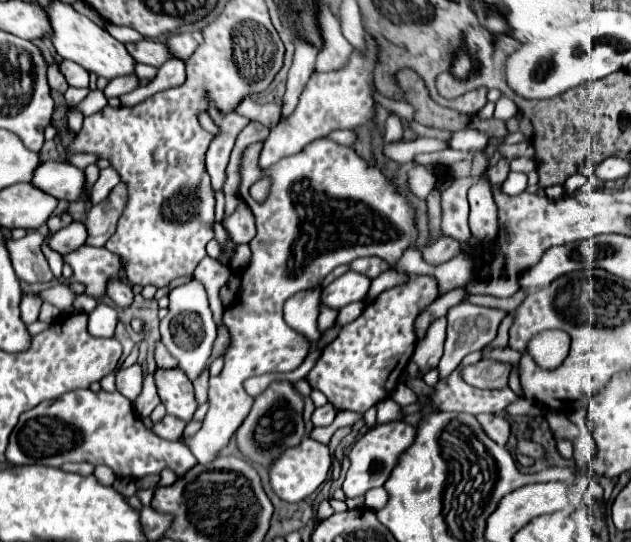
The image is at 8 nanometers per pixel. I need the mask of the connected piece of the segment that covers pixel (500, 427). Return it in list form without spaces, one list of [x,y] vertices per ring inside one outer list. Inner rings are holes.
[[[478,414],[476,416],[482,430],[486,430],[486,434],[498,442],[500,446],[504,446],[510,438],[510,424],[504,416],[496,416],[496,414]]]

